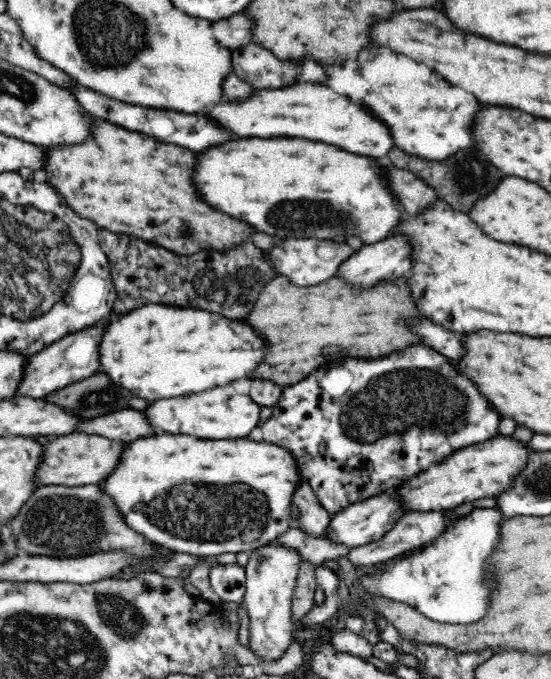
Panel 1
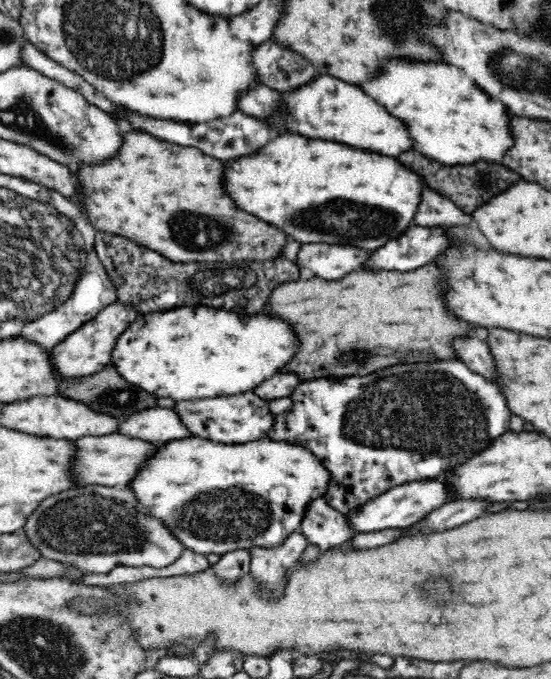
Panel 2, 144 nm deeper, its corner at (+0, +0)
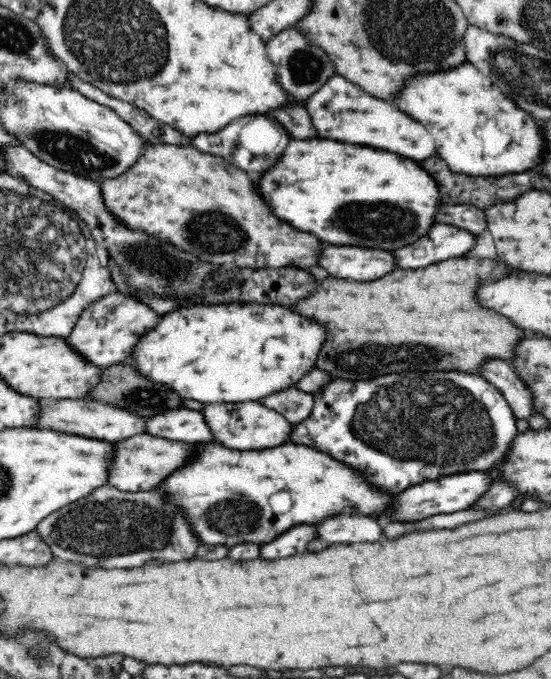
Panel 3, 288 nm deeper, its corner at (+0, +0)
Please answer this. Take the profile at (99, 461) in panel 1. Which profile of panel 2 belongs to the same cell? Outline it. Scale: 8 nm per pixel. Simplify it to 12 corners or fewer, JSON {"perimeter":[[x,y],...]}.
{"perimeter":[[80,438],[84,484],[130,488],[158,444]]}

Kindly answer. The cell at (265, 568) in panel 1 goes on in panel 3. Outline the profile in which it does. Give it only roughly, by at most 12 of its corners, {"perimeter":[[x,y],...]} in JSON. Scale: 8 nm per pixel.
{"perimeter":[[314,524],[292,526],[262,544],[264,558],[286,558],[304,552],[316,540]]}

